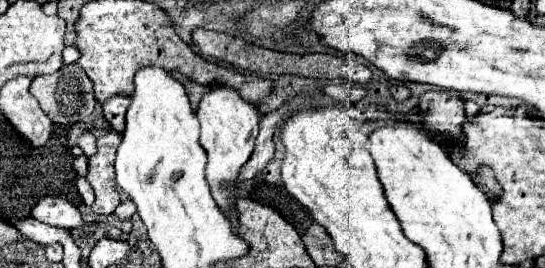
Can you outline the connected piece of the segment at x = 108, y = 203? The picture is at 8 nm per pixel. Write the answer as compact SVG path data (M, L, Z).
M104 131L98 137L98 153L90 157L88 163L88 175L96 201L92 205L92 211L98 215L112 215L114 209L120 205L120 195L116 191L114 183L114 157L120 143L120 135L112 131Z

